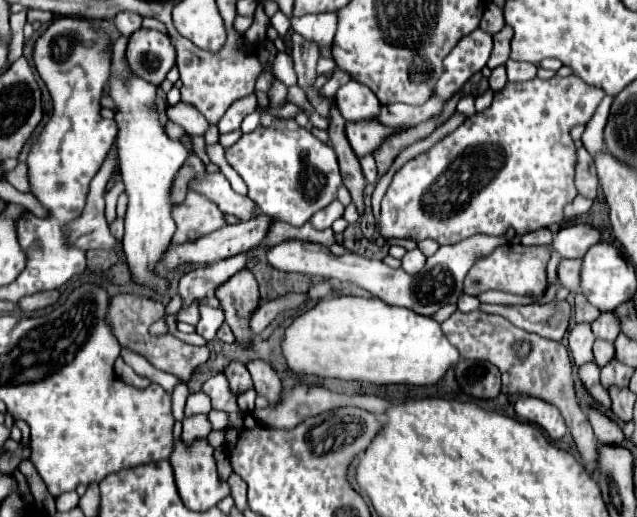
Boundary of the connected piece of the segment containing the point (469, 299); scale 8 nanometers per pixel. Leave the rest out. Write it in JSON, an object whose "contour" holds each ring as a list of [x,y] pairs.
{"contour":[[[463,294],[461,298],[459,298],[459,302],[457,302],[457,308],[461,310],[461,312],[471,312],[471,310],[479,310],[479,300],[475,298],[475,296],[469,296],[469,294]]]}

